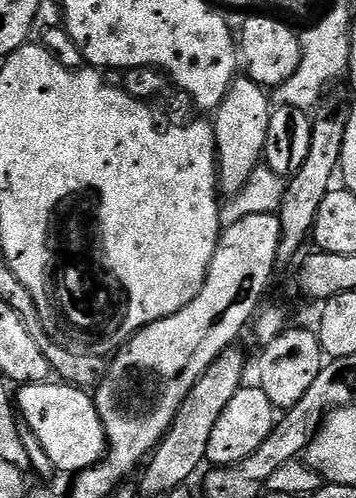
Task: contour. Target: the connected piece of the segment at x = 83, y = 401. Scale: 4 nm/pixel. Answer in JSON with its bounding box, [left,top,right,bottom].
[16,380,106,476]

